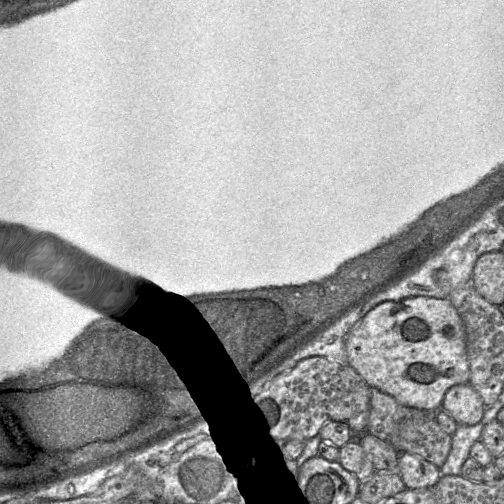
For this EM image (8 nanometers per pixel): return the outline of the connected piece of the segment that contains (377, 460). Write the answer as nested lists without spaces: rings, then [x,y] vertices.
[[[363,434],[353,438],[357,440],[371,459],[375,472],[398,472],[400,453],[388,442],[371,434]]]

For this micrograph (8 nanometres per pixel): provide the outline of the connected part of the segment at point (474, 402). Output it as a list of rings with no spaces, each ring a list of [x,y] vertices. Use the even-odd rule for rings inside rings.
[[[470,383],[451,387],[444,395],[441,408],[458,425],[475,425],[486,409],[481,396]]]

